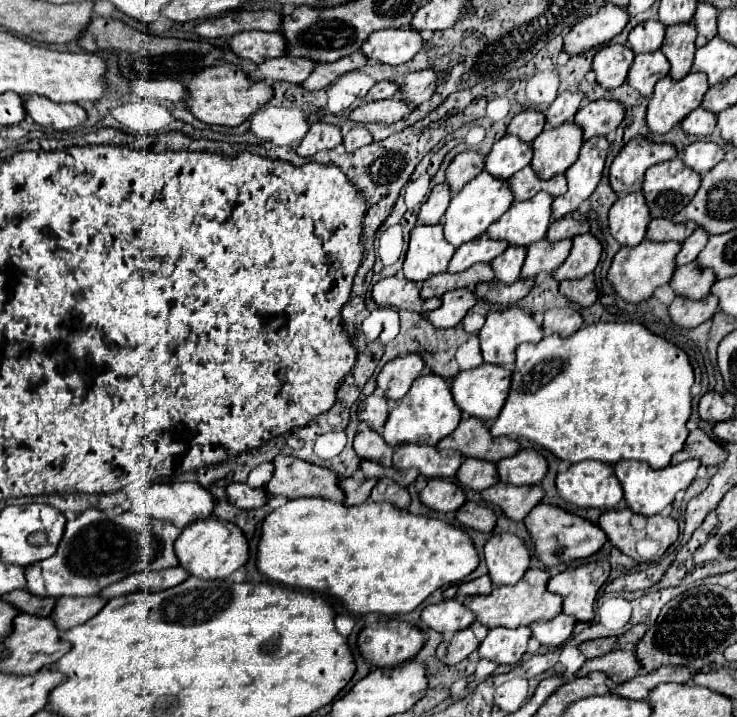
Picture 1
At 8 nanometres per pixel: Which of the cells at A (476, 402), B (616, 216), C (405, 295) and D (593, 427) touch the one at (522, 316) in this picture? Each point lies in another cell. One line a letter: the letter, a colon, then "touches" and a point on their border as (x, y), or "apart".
A: touches (498, 364)
B: apart
C: apart
D: touches (523, 343)

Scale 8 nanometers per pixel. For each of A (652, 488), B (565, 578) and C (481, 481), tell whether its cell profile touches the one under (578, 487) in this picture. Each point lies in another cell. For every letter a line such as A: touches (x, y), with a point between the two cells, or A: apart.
A: touches (618, 481)
B: apart
C: apart

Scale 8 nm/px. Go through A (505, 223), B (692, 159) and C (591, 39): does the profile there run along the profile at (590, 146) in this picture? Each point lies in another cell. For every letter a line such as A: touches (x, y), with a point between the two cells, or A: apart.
A: touches (551, 209)
B: apart
C: apart

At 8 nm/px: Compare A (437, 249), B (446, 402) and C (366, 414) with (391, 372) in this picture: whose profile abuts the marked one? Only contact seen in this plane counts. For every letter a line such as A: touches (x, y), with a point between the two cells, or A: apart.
A: apart
B: touches (410, 387)
C: touches (385, 396)

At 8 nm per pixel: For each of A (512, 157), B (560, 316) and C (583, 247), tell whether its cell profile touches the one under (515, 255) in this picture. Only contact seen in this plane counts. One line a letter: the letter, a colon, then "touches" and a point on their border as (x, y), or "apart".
A: apart
B: apart
C: apart

